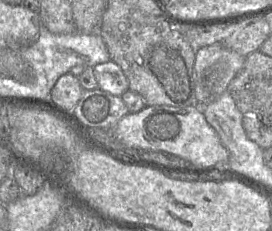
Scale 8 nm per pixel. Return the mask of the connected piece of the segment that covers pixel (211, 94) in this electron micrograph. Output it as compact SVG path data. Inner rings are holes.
M213 44L196 49L194 63L197 105L206 106L218 99L245 63L246 57Z

